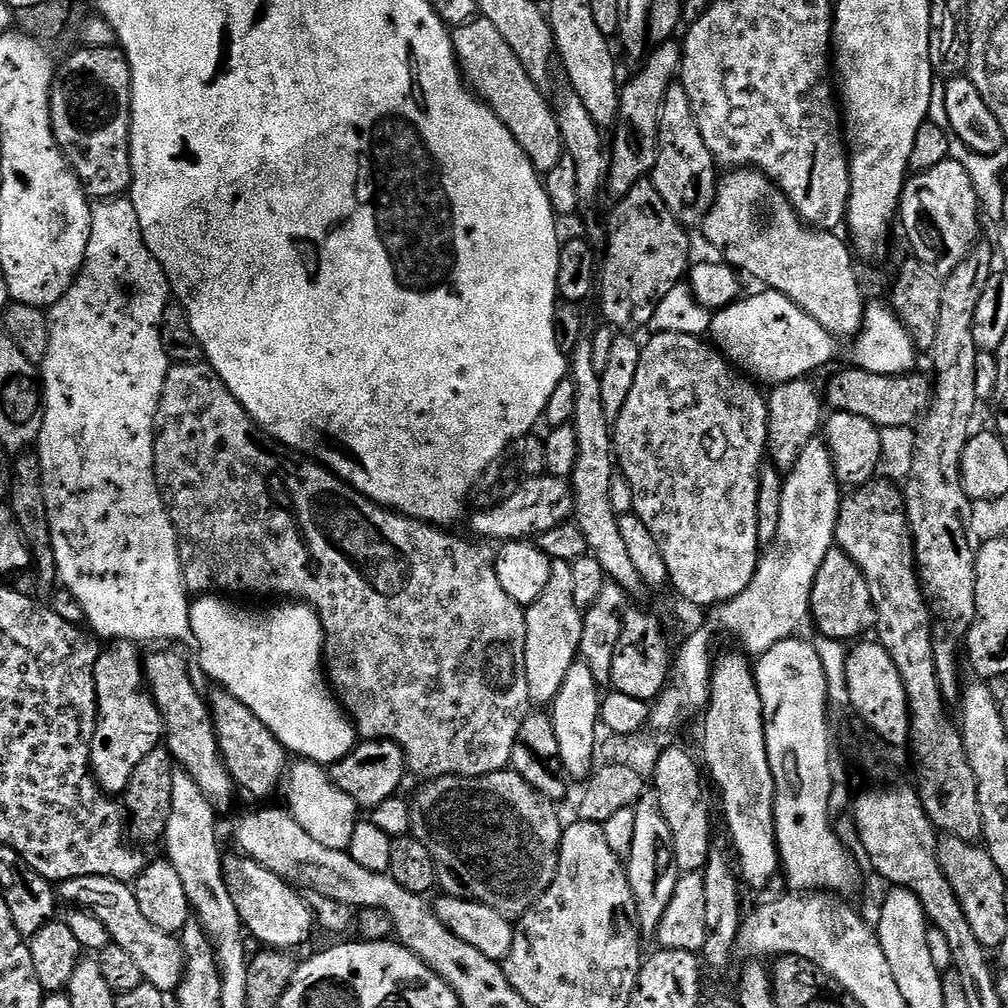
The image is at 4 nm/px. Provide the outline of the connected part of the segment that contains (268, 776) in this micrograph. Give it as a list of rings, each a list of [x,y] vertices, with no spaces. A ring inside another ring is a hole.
[[[216,690],[210,696],[210,711],[220,757],[223,758],[237,789],[241,793],[249,792],[250,795],[257,796],[260,802],[267,801],[264,799],[274,795],[279,788],[281,791],[290,767],[290,753],[282,746],[282,742],[278,742],[270,726],[259,720],[250,706],[242,706],[238,698],[223,690]]]

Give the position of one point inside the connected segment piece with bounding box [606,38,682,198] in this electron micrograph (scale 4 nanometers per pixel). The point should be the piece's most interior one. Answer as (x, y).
(634, 150)

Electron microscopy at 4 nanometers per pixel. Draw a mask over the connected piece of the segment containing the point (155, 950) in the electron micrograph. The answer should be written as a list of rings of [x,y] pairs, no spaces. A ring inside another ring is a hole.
[[[87,876],[70,878],[58,888],[58,896],[68,906],[75,906],[85,912],[93,912],[106,926],[112,936],[112,943],[122,946],[134,957],[134,962],[142,970],[147,983],[158,986],[165,994],[175,993],[184,978],[184,946],[173,933],[158,930],[154,922],[146,919],[146,914],[138,910],[138,898],[135,891],[125,881],[111,880],[105,876]]]

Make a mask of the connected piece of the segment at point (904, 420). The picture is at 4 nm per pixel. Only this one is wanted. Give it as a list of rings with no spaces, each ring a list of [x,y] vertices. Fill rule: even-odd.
[[[849,366],[845,372],[840,372],[825,387],[822,392],[823,399],[829,409],[858,414],[858,418],[866,418],[874,422],[882,430],[888,428],[911,429],[923,417],[924,413],[932,407],[934,399],[934,384],[931,379],[917,374],[903,376],[883,376],[867,372],[865,368]]]

